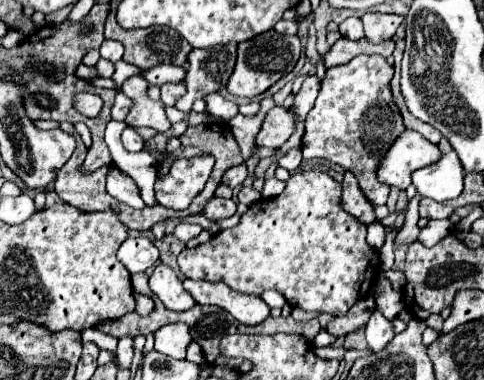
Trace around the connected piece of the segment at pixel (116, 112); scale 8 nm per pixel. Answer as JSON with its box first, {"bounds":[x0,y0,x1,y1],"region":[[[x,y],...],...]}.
{"bounds":[112,91,132,121],"region":[[[118,91],[118,93],[116,93],[116,101],[114,101],[114,105],[112,105],[112,119],[114,119],[114,121],[124,121],[124,117],[126,117],[128,111],[130,111],[130,107],[132,107],[132,101],[130,101],[122,91]]]}

